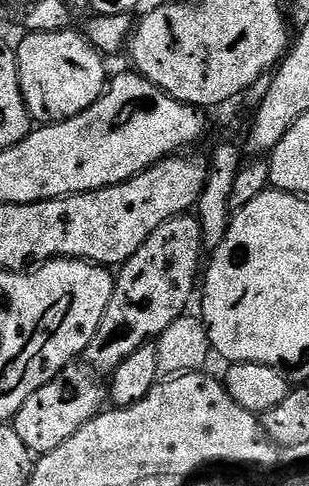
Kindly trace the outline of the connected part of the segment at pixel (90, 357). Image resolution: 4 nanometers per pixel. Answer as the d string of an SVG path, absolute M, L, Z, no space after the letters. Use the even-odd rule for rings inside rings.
M181 216L171 218L157 228L146 244L142 244L142 248L138 248L138 252L134 252L134 256L119 267L102 324L98 324L94 340L90 340L82 355L83 361L97 375L111 375L118 364L130 356L130 352L158 339L186 314L188 301L198 290L198 275L202 270L200 254L200 220L195 216Z

